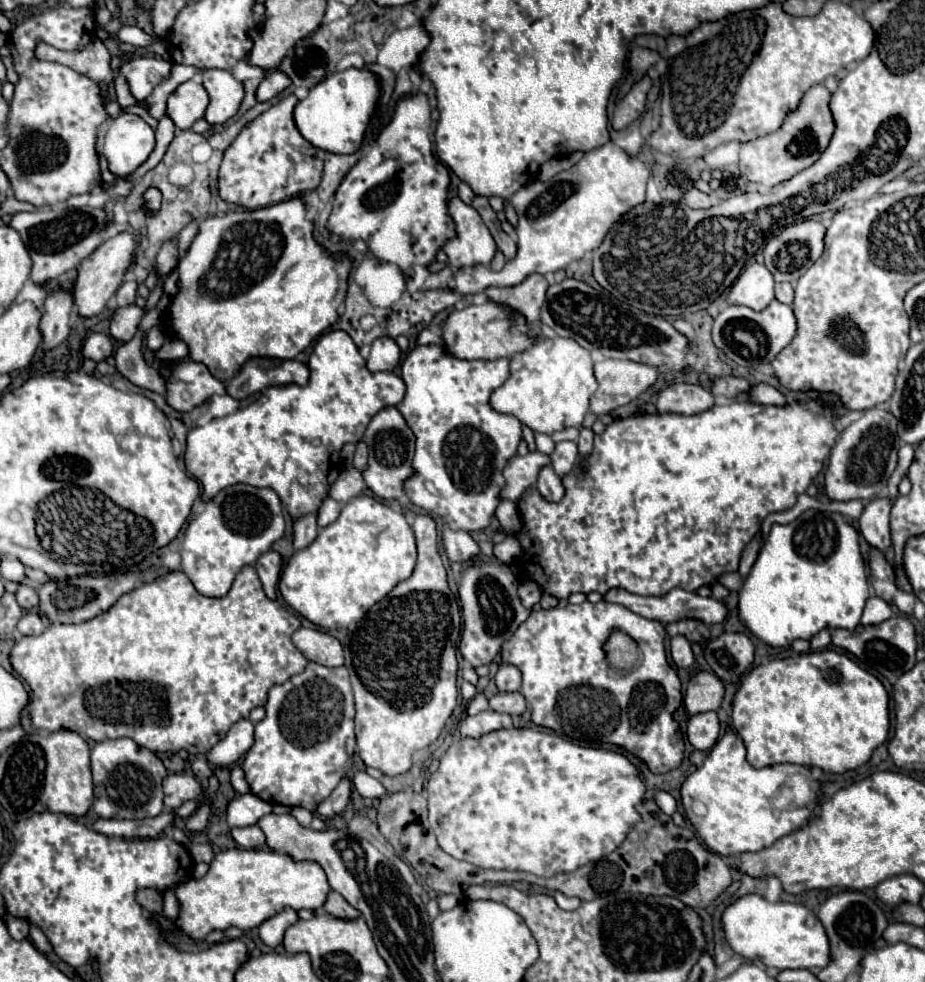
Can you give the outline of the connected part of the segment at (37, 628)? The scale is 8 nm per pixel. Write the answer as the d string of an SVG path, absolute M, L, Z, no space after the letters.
M27 612L29 616L23 616L21 622L19 622L19 632L21 634L39 634L43 632L43 624L41 624L41 618L37 616L37 612Z

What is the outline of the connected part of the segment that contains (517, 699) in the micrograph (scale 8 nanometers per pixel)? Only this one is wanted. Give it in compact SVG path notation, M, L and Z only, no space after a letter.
M499 692L489 700L489 710L519 716L525 710L525 698L521 692Z

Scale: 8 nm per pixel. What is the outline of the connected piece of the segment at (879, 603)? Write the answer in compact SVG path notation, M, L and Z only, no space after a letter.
M871 596L867 600L865 610L863 610L861 624L881 624L881 622L885 622L889 618L891 618L889 604L883 598L879 598L879 596Z

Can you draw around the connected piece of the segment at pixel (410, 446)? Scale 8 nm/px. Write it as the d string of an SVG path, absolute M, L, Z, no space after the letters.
M387 406L385 410L381 410L369 422L369 426L363 434L363 442L369 448L369 464L367 464L367 470L363 472L363 478L365 478L365 484L379 498L391 500L391 498L401 498L405 494L405 482L415 476L415 470L413 470L415 440L417 438L413 434L413 430L409 428L409 424L401 416L401 412L393 406Z

